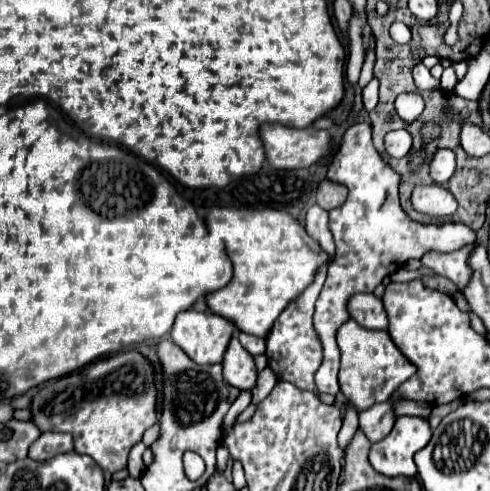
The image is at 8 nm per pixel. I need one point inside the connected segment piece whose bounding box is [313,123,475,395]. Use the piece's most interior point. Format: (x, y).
(374, 238)

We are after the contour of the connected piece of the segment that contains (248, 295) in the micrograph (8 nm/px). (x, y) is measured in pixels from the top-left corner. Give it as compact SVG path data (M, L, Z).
M200 206L199 216L207 221L209 233L225 243L227 257L233 263L231 281L223 289L205 295L207 307L231 319L239 331L265 339L287 303L313 281L315 269L331 261L329 255L285 211Z

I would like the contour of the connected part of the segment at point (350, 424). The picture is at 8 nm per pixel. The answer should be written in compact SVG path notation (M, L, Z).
M345 403L345 417L343 417L343 427L339 431L339 445L341 449L345 449L345 445L351 441L351 437L357 431L357 411L351 403Z

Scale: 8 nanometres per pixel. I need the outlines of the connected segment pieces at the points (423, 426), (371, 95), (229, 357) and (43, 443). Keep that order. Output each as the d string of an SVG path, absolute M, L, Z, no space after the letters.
M397 417L391 433L379 443L371 445L369 463L383 475L405 475L417 473L413 455L423 449L431 439L429 421L423 417Z
M371 79L371 83L363 89L363 105L367 111L373 111L377 105L377 87L379 87L377 79Z
M237 337L231 339L225 359L223 359L223 377L231 387L239 391L253 391L257 385L257 367L253 357L241 347Z
M47 431L31 445L29 457L35 461L45 461L45 459L51 459L53 455L69 453L69 451L73 451L73 437L71 435Z

